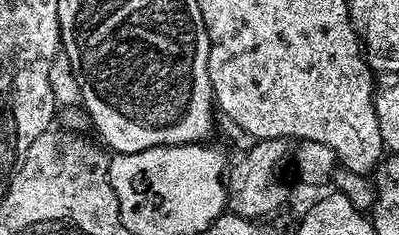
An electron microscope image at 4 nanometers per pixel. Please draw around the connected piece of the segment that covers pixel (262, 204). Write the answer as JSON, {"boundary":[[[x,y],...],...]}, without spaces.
{"boundary":[[[287,138],[255,140],[254,145],[238,162],[228,169],[226,182],[226,200],[229,212],[237,217],[266,219],[286,201],[286,169],[292,165],[292,145]]]}

